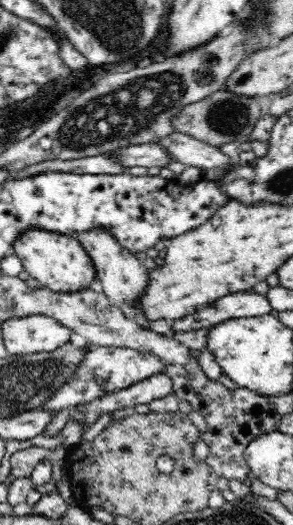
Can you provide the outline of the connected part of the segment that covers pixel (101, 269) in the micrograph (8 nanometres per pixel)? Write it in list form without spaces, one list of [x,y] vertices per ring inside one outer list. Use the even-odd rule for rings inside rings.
[[[91,230],[83,234],[76,234],[75,238],[85,248],[89,257],[93,260],[93,265],[97,270],[96,278],[102,284],[102,290],[111,301],[113,306],[119,307],[126,318],[137,322],[142,328],[149,328],[147,316],[138,306],[138,300],[143,296],[148,285],[149,270],[142,264],[129,250],[122,248],[111,232],[107,230]]]

